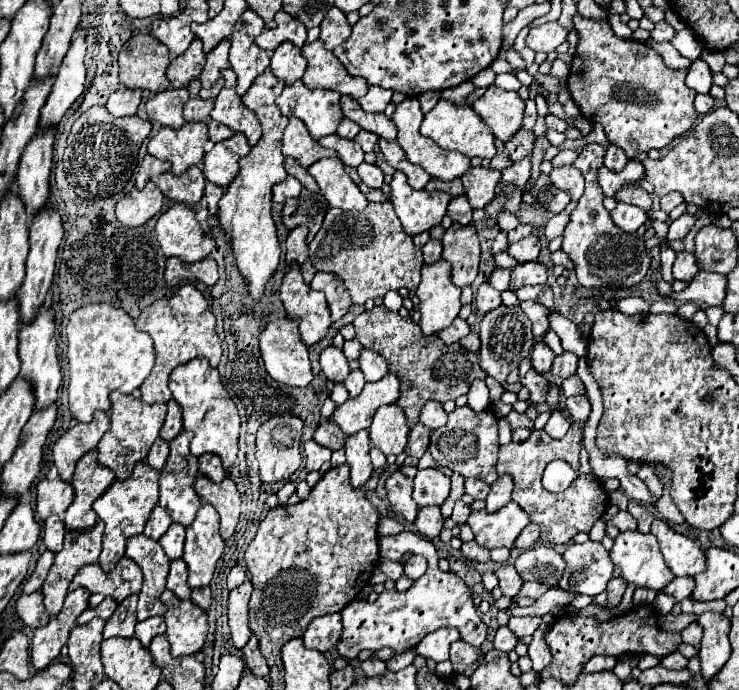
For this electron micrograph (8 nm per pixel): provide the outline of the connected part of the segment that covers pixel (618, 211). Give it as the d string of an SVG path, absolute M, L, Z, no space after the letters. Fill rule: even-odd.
M618 203L616 209L610 213L614 223L626 231L626 233L634 233L640 225L646 223L646 211L628 203Z

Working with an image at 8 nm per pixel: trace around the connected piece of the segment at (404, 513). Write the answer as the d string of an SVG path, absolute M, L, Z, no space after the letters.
M394 471L386 479L386 493L388 493L388 501L390 501L392 511L400 519L404 519L408 523L414 523L420 507L412 499L412 479L404 477L400 471Z

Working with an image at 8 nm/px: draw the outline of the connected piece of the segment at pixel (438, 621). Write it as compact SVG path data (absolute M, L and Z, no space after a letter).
M402 531L392 537L379 539L380 557L399 562L403 555L408 553L420 553L428 559L428 571L414 581L414 585L408 591L382 591L380 597L374 603L368 601L352 601L342 611L342 623L344 633L338 643L338 653L344 659L354 659L362 649L378 651L382 647L390 647L396 655L414 649L420 639L424 639L428 633L440 629L440 627L454 627L460 631L462 641L480 647L486 639L486 625L480 621L476 607L472 603L470 589L466 583L450 573L442 571L438 567L438 553L432 541L424 539L418 533Z

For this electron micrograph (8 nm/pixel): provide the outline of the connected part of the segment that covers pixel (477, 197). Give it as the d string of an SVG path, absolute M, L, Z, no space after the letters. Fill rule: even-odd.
M472 167L462 175L464 193L474 209L482 209L488 201L492 201L498 179L500 179L500 171L486 167Z

